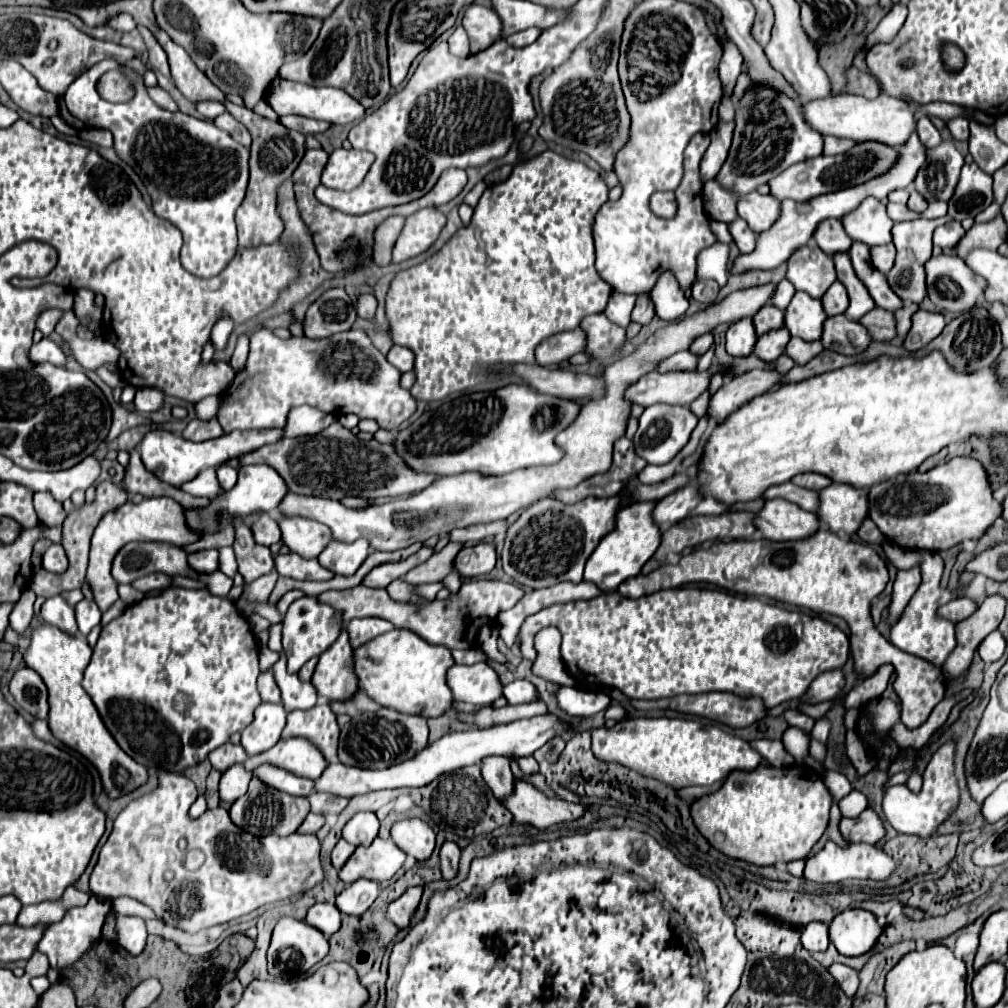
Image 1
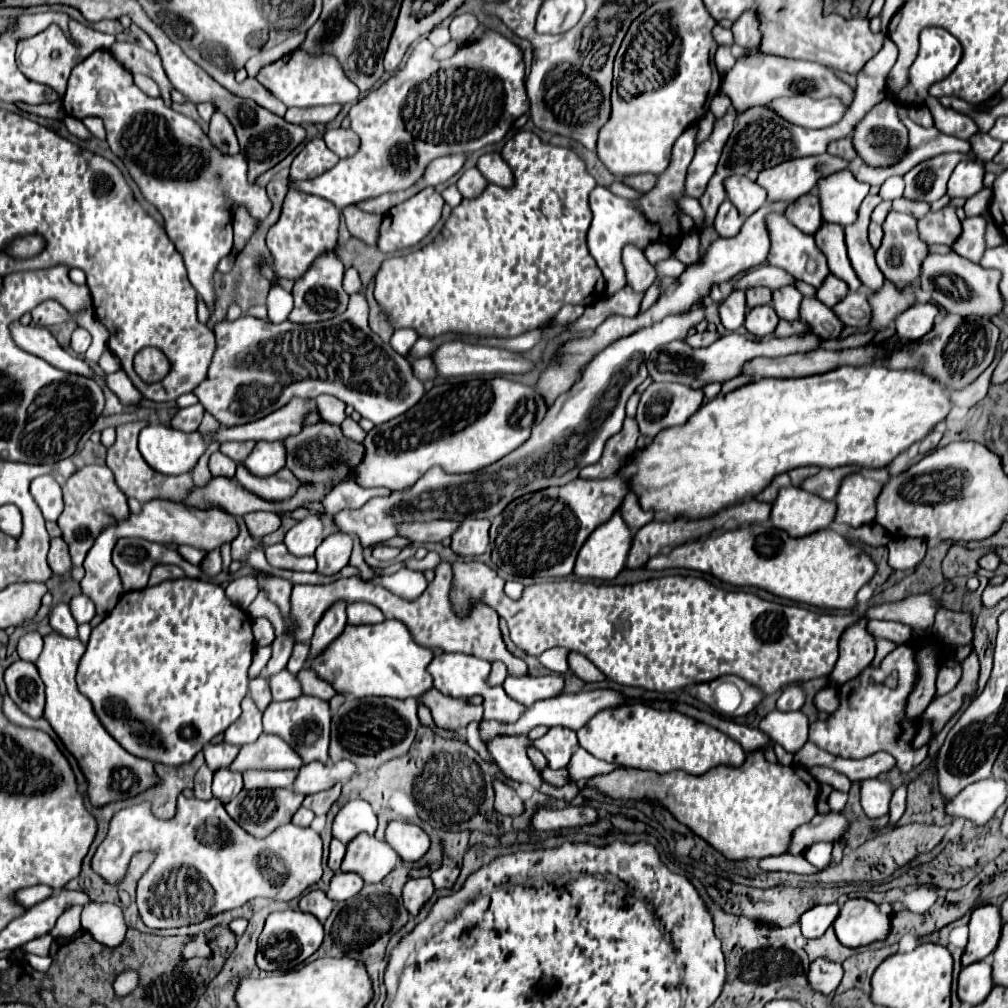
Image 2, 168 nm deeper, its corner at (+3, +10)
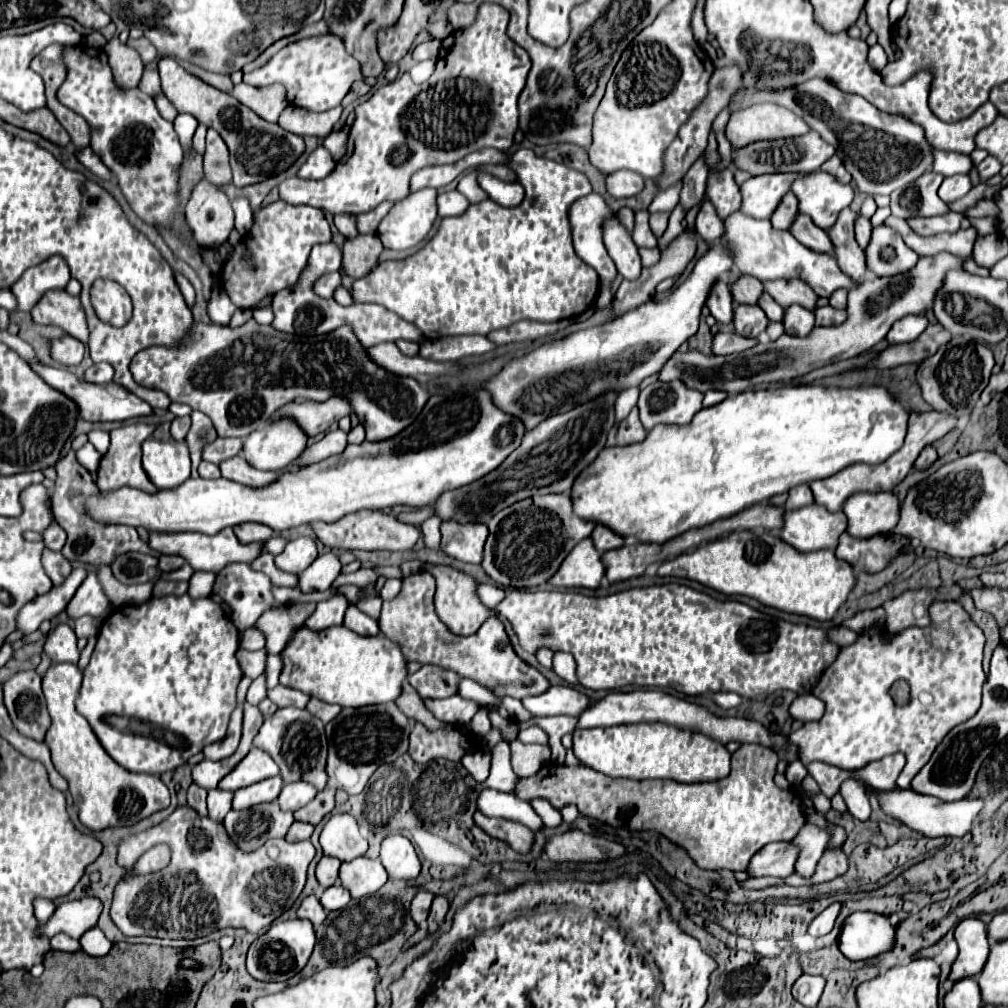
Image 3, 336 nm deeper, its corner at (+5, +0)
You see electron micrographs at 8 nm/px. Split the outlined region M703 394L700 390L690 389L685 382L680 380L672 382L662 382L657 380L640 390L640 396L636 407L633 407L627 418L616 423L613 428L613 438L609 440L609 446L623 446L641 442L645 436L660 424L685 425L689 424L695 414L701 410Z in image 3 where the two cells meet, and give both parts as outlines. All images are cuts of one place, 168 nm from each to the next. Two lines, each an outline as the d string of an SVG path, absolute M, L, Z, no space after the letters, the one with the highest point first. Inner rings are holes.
M657 380L640 390L636 407L647 433L654 426L689 424L701 410L703 394L700 390L690 389L680 380L662 382Z
M633 407L627 418L616 423L613 428L613 438L609 440L609 446L623 446L633 444L633 442L641 442L647 434L642 425L638 407Z

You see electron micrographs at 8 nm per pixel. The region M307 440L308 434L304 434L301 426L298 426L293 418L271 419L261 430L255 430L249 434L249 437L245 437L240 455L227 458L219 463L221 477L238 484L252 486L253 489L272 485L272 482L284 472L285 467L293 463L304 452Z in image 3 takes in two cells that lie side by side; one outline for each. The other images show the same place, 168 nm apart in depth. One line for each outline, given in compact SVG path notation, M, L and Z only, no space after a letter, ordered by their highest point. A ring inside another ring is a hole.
M291 417L280 420L271 419L261 430L249 434L243 441L241 455L253 468L261 471L282 471L288 464L293 463L307 447L308 434L304 434L301 426Z
M241 454L234 458L227 458L219 463L218 468L222 478L245 486L252 486L253 489L272 485L272 482L276 481L277 477L283 473L282 471L261 471L253 468Z

